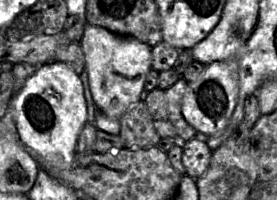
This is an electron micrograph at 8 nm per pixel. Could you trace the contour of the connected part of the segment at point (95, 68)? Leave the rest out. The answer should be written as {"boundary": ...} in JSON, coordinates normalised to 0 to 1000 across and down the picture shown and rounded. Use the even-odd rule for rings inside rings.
{"boundary":[[[318,115],[289,225],[300,240],[307,345],[343,540],[390,585],[433,595],[523,470],[520,410],[549,345],[549,240],[495,195],[433,180]]]}

